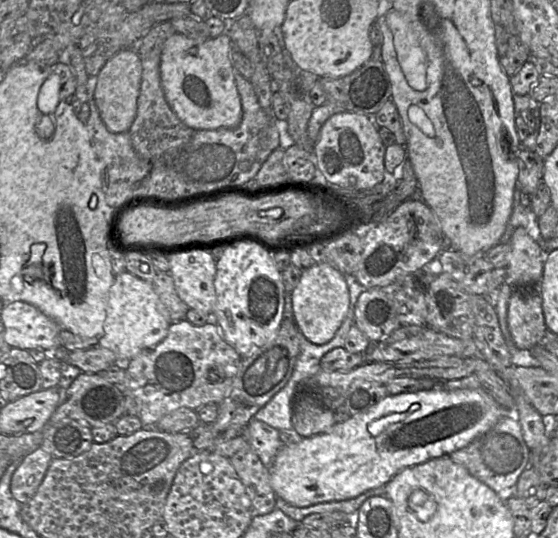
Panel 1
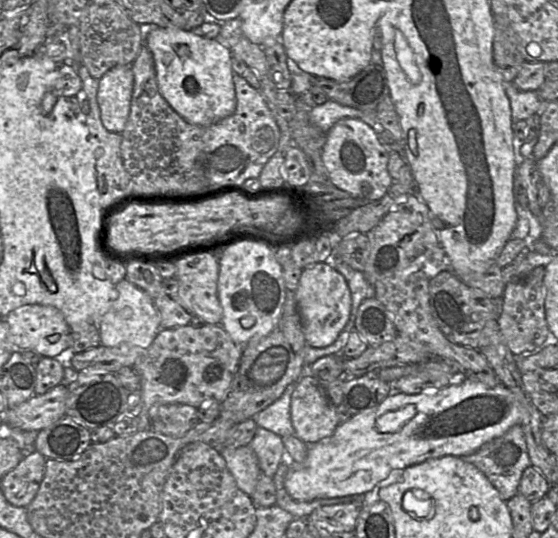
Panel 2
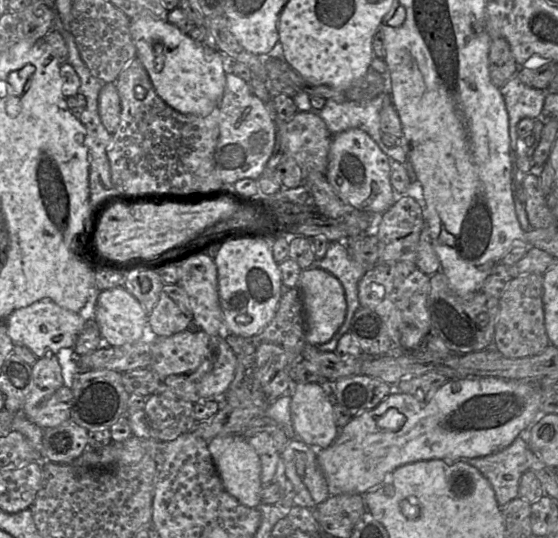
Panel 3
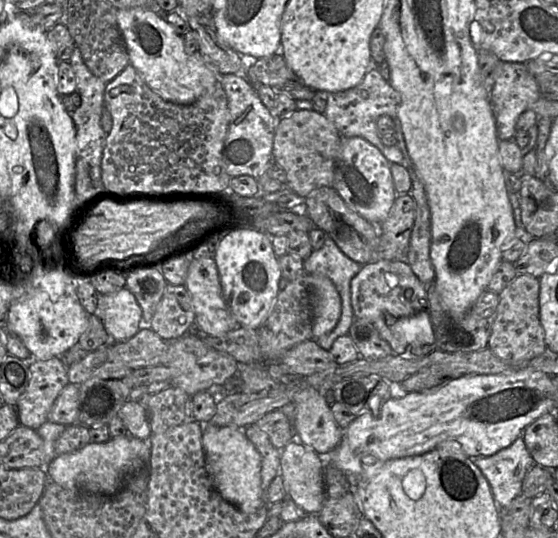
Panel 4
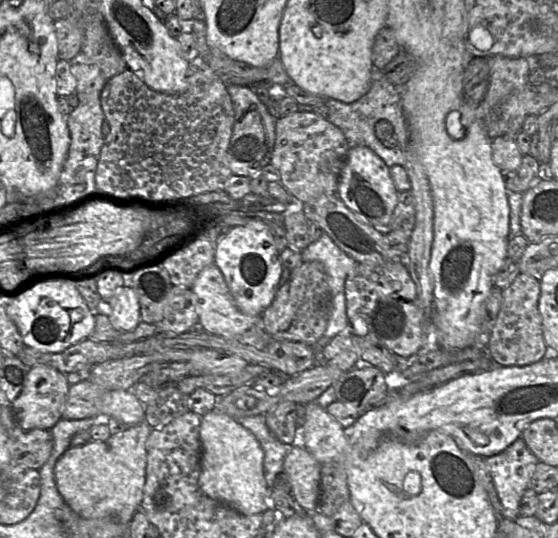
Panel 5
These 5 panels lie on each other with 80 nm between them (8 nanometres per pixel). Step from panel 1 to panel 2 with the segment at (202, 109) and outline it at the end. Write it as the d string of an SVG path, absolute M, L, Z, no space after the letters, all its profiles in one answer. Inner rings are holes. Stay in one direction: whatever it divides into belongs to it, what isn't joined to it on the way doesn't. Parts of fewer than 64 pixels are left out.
M148 27L144 43L152 53L159 91L170 107L189 123L210 126L235 112L236 95L233 82L232 54L228 47L216 39L208 39L189 30Z

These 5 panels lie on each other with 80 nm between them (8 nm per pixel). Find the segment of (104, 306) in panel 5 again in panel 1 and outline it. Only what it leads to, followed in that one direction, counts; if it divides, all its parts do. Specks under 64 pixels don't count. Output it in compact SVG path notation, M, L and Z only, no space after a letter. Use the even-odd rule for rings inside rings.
M124 271L116 275L110 288L104 332L98 346L112 351L118 362L125 364L158 345L167 336L171 324L170 315L153 285Z

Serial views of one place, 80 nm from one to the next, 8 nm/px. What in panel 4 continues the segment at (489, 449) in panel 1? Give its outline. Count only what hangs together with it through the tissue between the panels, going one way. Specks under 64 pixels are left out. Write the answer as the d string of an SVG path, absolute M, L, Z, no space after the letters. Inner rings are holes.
M522 436L492 456L471 459L487 479L496 504L503 507L522 494L524 477L535 465Z

